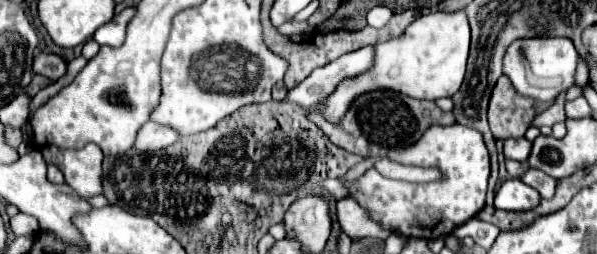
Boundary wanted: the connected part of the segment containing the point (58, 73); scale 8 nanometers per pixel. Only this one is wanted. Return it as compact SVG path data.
M41 52L41 54L35 56L33 70L35 70L37 74L47 76L49 80L59 80L59 78L63 78L63 76L67 74L67 64L65 64L63 58L59 58L59 56L55 56L55 54L45 54L45 52Z

